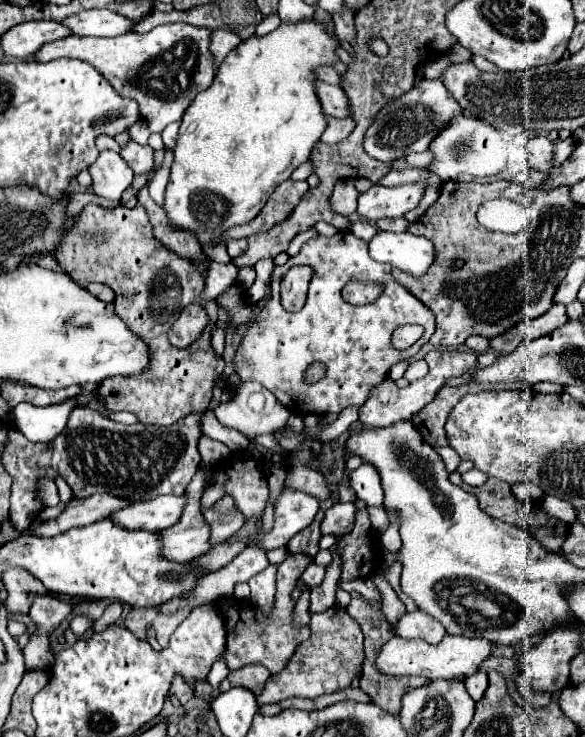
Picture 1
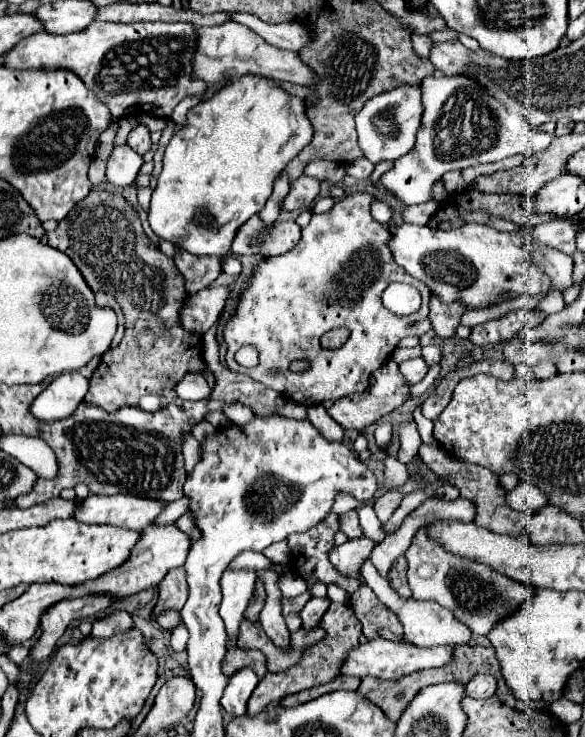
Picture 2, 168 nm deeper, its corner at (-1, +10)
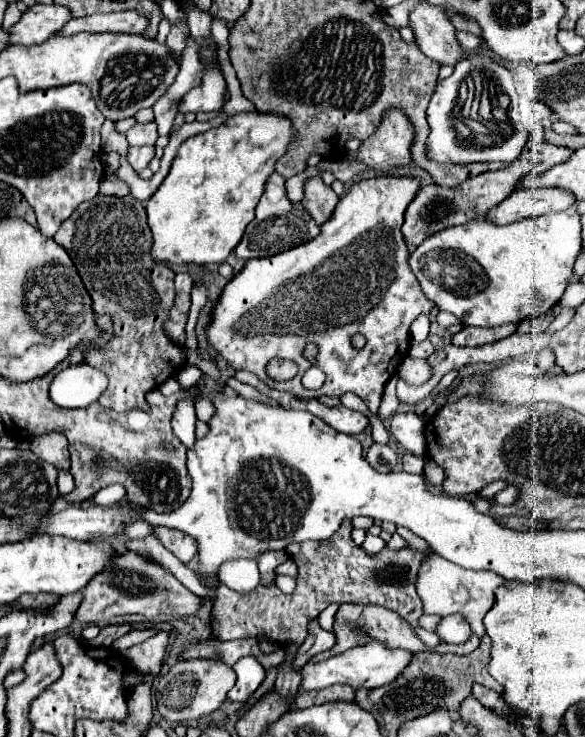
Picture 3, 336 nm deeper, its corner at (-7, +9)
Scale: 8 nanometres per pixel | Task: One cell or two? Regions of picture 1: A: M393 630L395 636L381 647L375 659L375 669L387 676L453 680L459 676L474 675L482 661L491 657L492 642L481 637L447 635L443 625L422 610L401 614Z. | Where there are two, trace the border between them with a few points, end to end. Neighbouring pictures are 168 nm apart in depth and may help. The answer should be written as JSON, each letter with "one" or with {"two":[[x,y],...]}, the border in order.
{"A":{"two":[[446,634],[435,645],[422,641],[419,638],[405,639],[397,634],[395,635]]}}

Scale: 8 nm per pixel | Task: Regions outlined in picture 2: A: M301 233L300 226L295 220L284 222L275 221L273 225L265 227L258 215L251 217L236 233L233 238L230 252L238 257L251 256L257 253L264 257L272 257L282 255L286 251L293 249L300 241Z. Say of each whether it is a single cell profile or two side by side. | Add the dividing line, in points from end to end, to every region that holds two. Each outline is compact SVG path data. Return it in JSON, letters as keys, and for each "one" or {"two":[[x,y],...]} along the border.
{"A":"one"}

